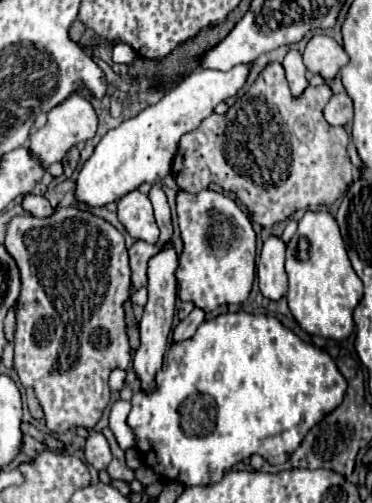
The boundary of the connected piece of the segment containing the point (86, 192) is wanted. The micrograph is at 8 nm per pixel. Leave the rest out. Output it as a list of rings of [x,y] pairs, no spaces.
[[[252,62],[234,66],[228,72],[196,68],[190,76],[172,86],[158,104],[148,106],[138,116],[110,130],[80,168],[74,192],[76,200],[88,206],[106,206],[110,202],[120,200],[124,194],[136,190],[144,182],[160,182],[164,176],[170,174],[178,140],[184,134],[196,130],[200,122],[214,112],[216,104],[234,98],[244,88],[250,70]]]

